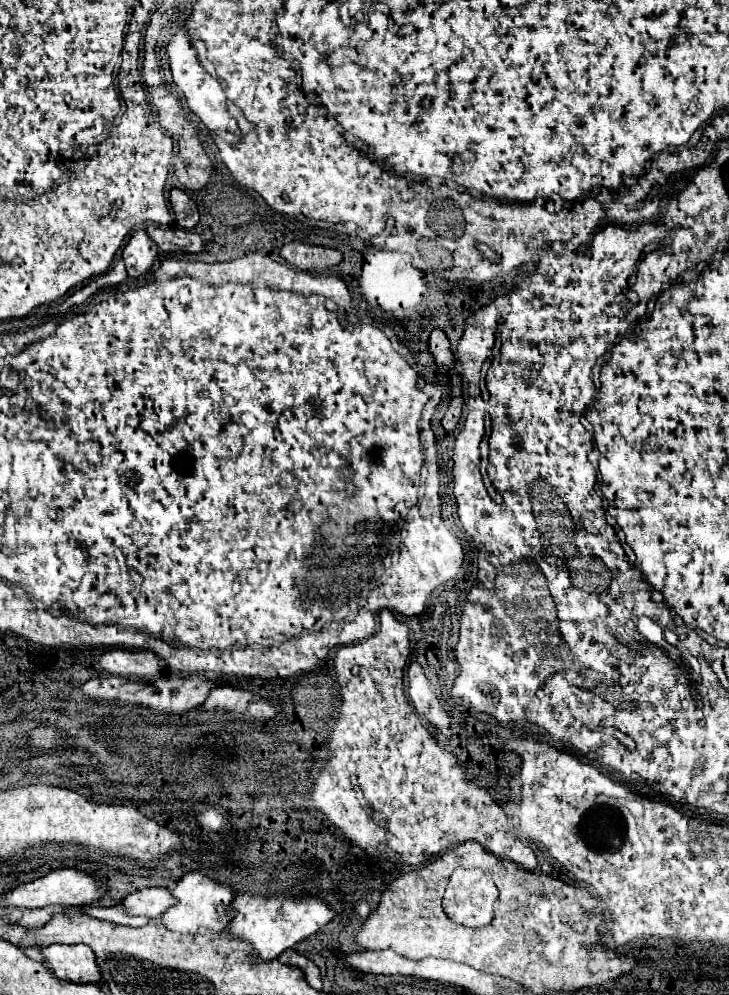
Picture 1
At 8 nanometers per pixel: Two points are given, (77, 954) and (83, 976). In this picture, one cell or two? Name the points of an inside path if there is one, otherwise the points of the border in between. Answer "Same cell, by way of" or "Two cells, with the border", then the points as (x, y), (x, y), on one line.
Same cell, by way of (84, 965)

